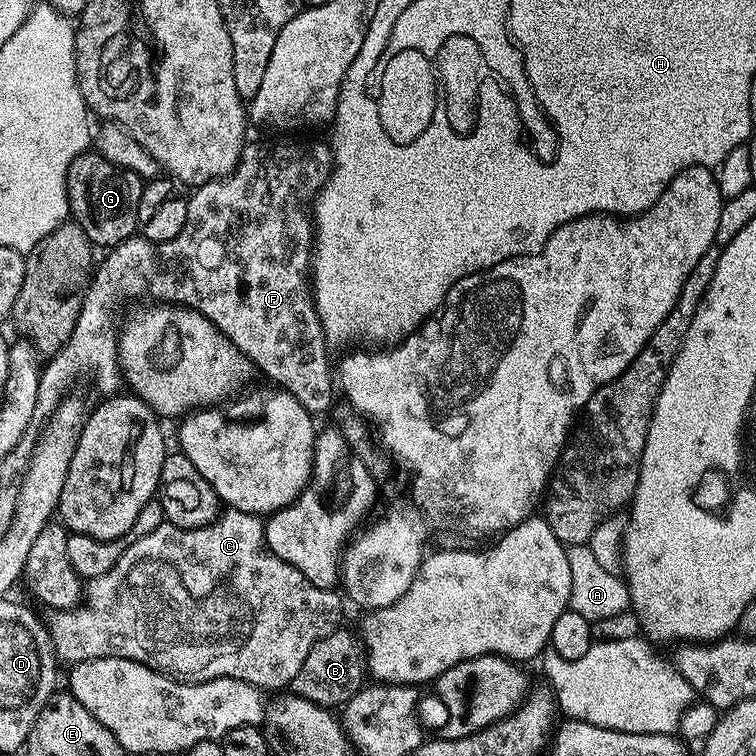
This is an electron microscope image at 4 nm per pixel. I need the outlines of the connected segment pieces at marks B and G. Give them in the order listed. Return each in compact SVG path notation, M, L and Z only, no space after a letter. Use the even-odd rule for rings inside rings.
M344 626L335 628L330 634L326 634L326 638L316 640L314 646L310 646L310 654L306 654L306 662L302 662L302 666L298 669L298 674L294 674L290 685L291 691L295 695L306 698L315 704L320 704L329 710L336 710L347 704L350 698L354 698L356 692L365 687L366 652L358 639L357 633L355 636L354 633L347 632L346 628Z
M89 150L72 163L68 172L68 210L71 219L80 224L82 230L86 230L86 238L90 238L90 242L97 249L111 250L123 240L137 235L138 202L142 202L144 186L145 181L138 174L114 166L114 162L102 158L99 152Z

